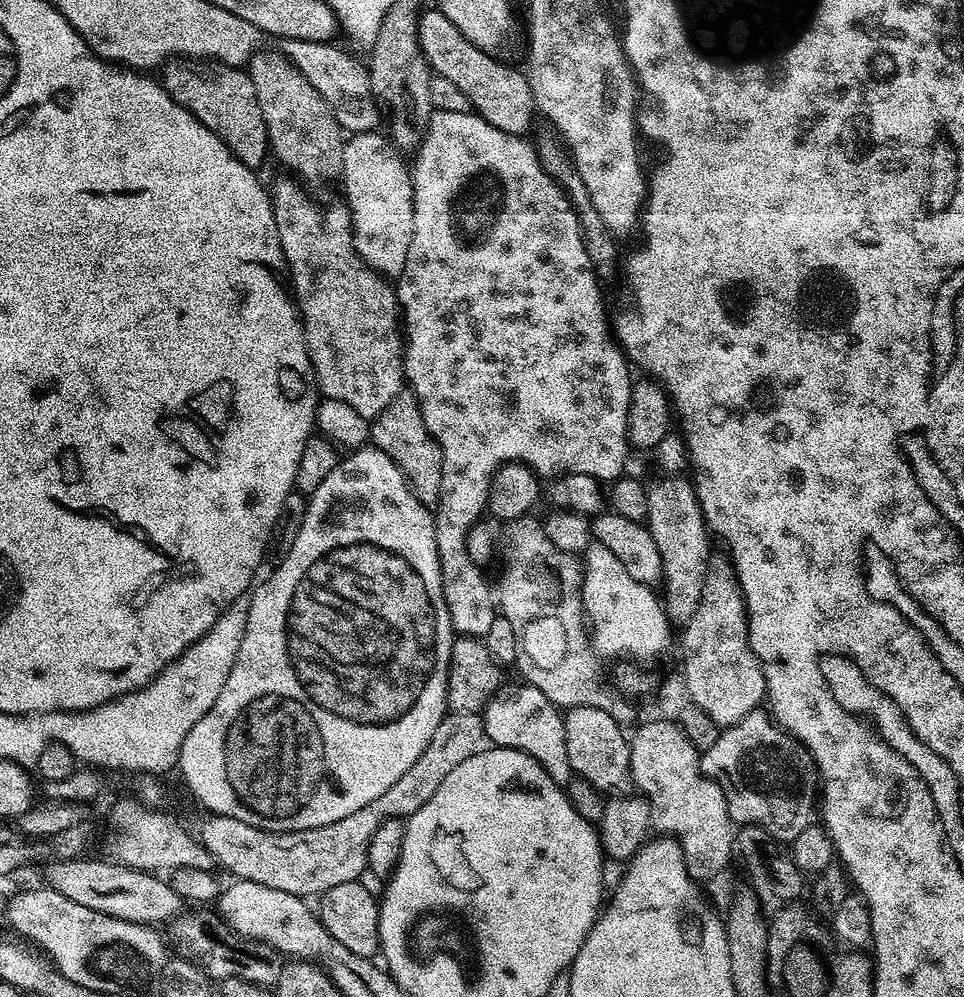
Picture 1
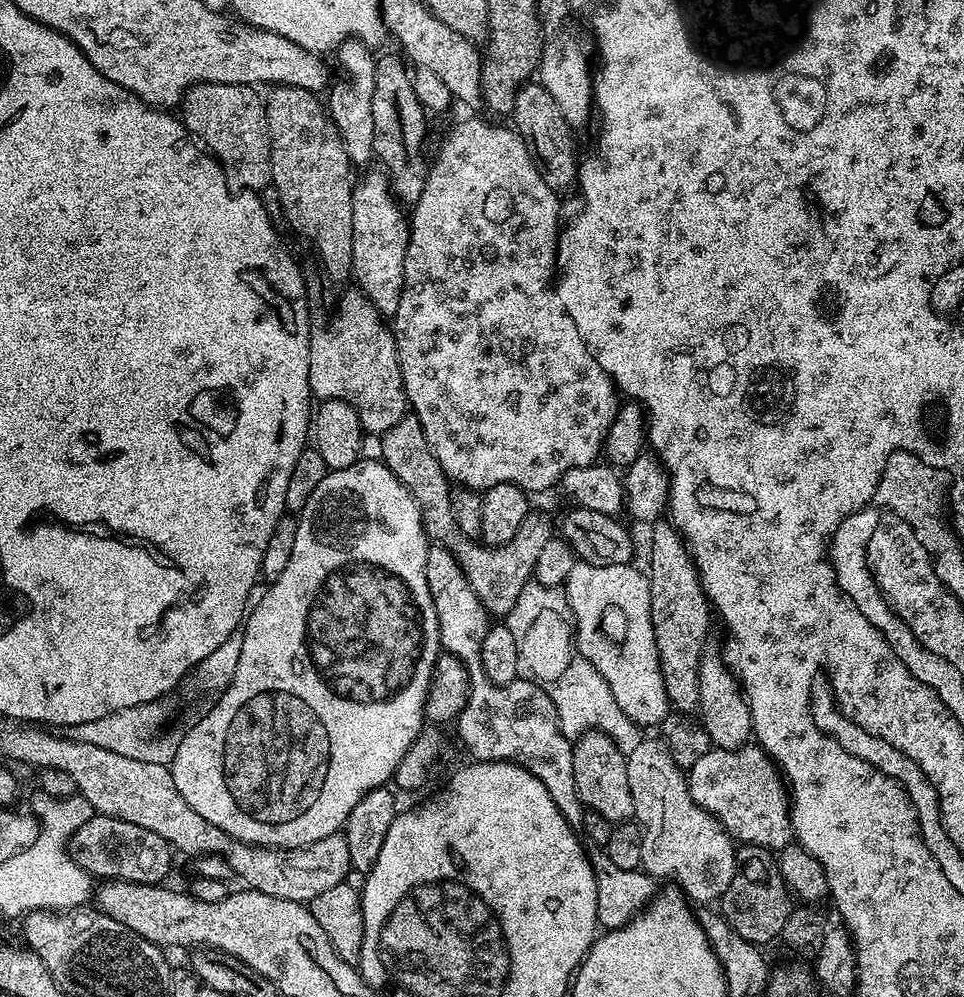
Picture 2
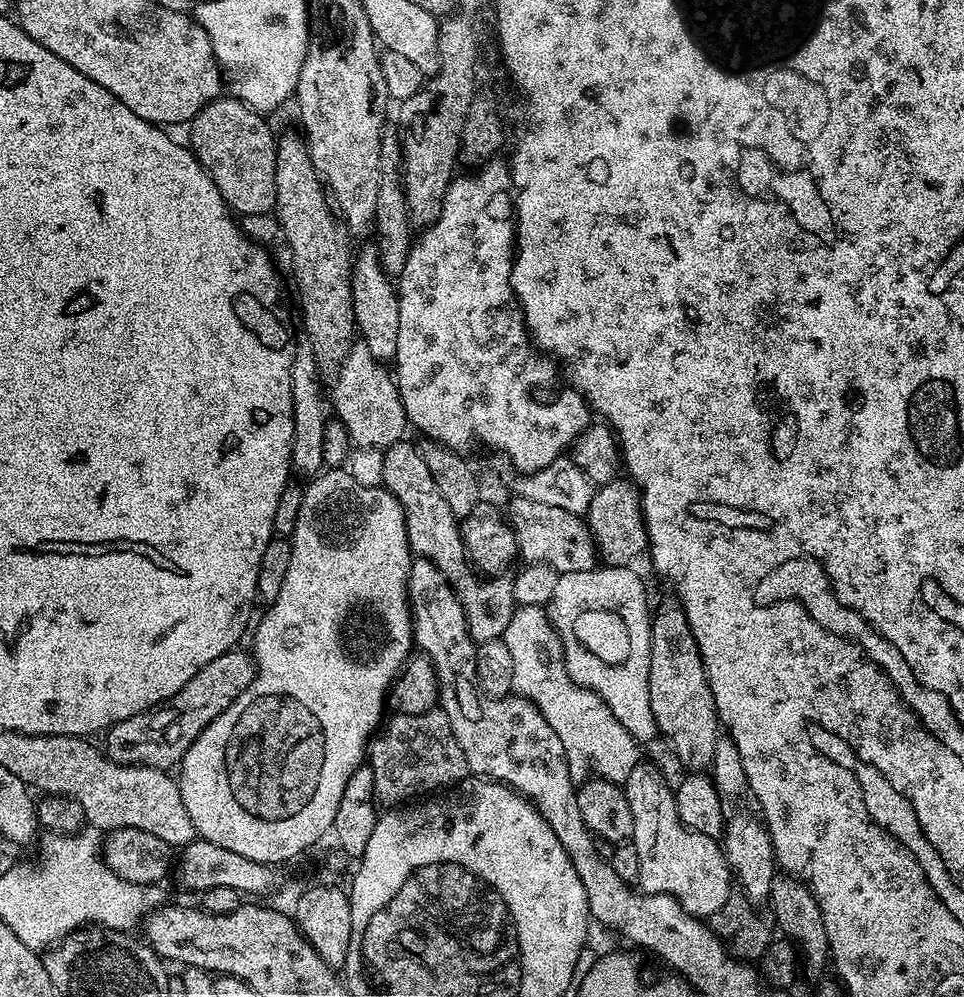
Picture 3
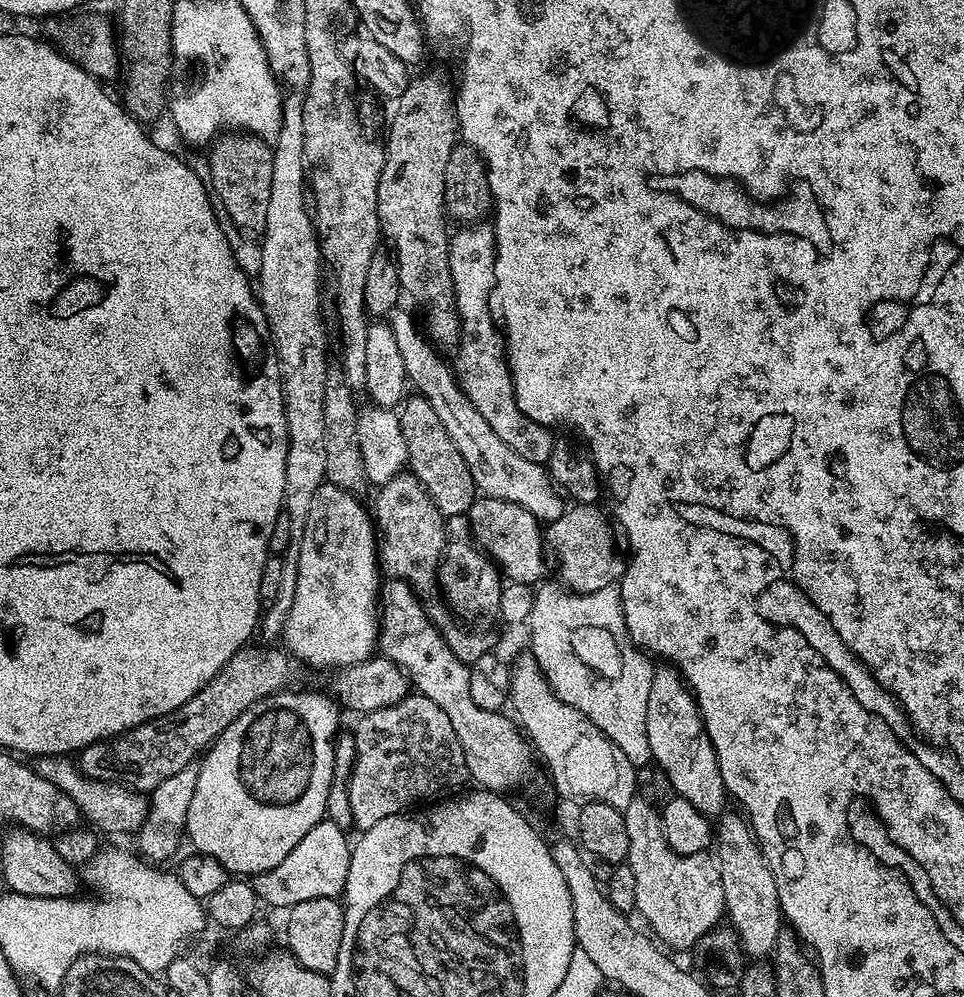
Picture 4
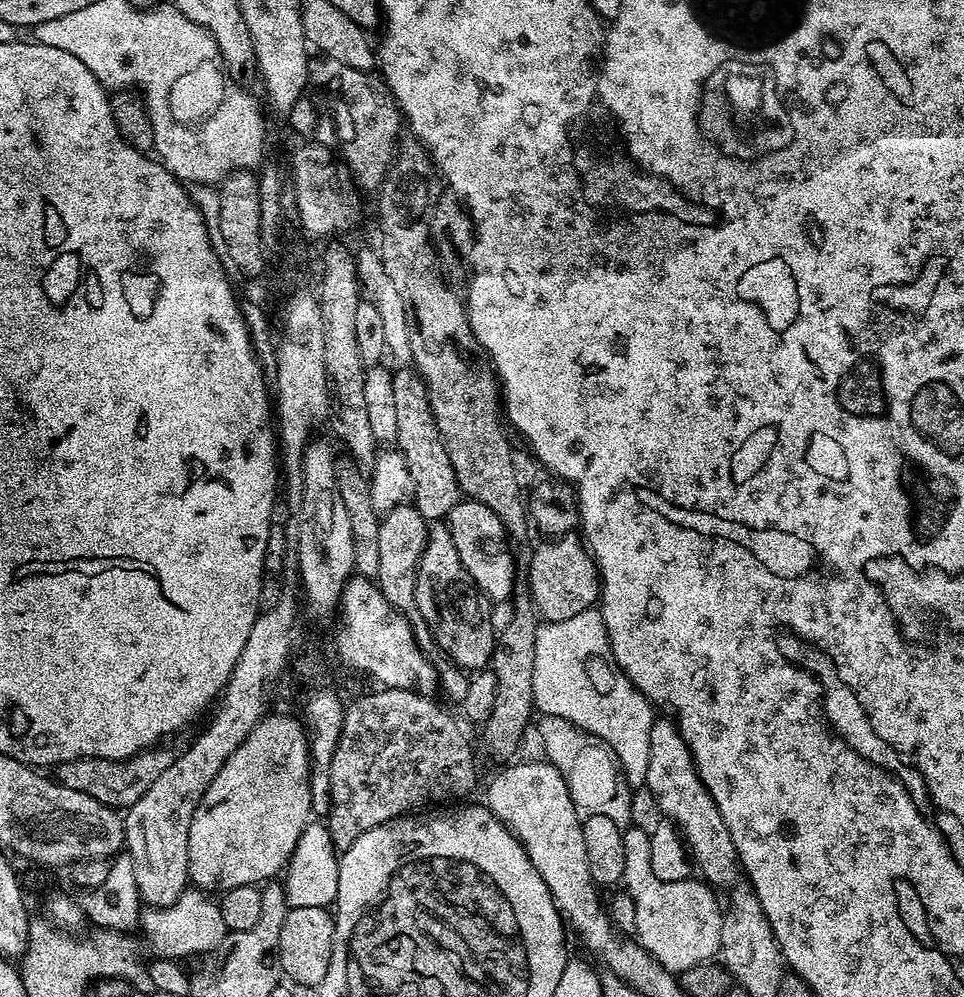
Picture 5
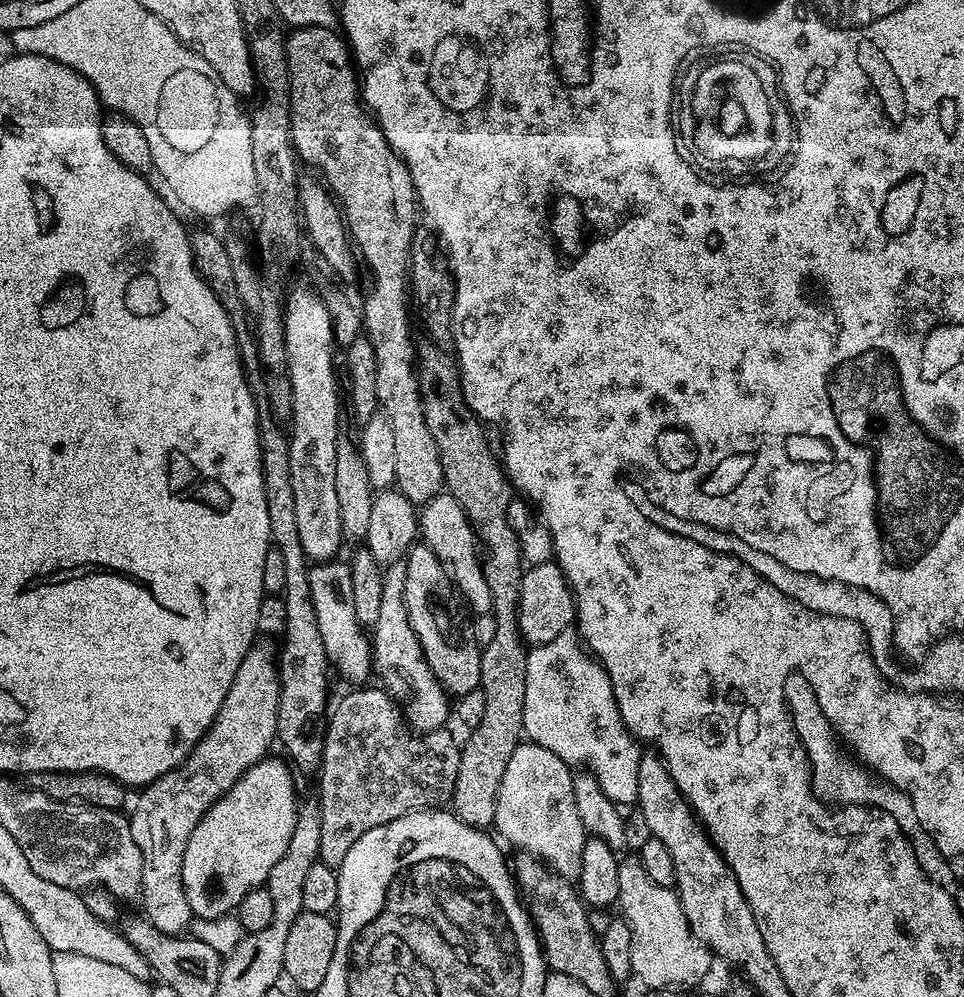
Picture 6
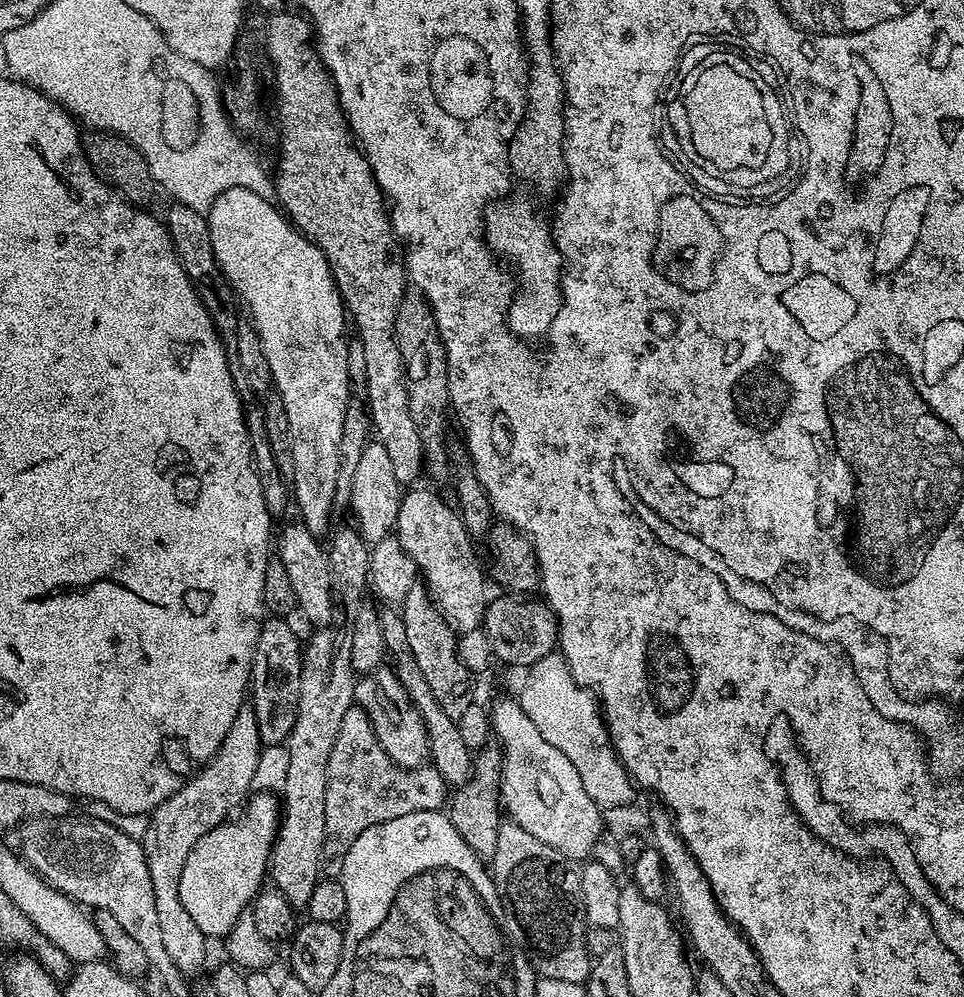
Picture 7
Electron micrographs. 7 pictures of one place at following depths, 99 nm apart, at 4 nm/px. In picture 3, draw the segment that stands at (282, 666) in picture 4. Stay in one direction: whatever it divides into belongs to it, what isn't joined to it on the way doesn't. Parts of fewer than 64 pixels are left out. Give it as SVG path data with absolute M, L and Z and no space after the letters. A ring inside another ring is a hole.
M233 650L214 658L214 662L206 662L206 666L202 666L178 694L107 729L102 743L106 755L119 764L175 769L198 734L202 734L202 730L206 730L206 726L210 726L210 722L214 722L214 718L218 718L218 714L222 714L222 710L226 710L226 706L230 706L230 702L234 702L234 698L238 698L255 678L255 659L247 651L240 651Z

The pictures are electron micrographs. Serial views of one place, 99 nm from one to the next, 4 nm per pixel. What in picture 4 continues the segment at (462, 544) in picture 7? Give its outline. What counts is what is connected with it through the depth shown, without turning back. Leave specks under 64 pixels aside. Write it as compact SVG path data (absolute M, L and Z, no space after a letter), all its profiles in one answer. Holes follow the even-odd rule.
M481 495L472 503L466 515L472 527L472 537L511 583L532 586L545 579L545 533L541 521L534 514L514 502Z

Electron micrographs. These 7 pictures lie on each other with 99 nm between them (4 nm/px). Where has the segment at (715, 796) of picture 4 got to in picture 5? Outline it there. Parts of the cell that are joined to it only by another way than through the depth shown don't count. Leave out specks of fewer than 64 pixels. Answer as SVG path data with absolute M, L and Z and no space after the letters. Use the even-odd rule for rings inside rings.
M653 719L650 726L650 764L646 766L646 778L643 787L648 788L652 800L656 803L655 811L665 821L675 824L684 837L689 857L695 871L705 884L713 889L731 889L737 883L738 861L734 850L734 838L722 822L722 814L714 798L706 790L702 778L696 773L696 763L692 760L690 750L677 728L675 719Z

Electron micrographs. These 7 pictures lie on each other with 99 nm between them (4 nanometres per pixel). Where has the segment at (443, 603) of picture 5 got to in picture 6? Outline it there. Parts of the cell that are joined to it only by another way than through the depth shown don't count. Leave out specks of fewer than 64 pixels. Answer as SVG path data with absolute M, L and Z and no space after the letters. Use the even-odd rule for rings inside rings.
M417 542L408 549L403 565L406 570L404 601L408 611L408 621L414 634L418 634L424 661L430 666L434 678L438 678L438 682L449 697L459 698L477 691L482 674L481 645L472 638L460 640L459 626L444 621L444 596L454 592L448 569L434 554L434 550L430 550L423 542Z

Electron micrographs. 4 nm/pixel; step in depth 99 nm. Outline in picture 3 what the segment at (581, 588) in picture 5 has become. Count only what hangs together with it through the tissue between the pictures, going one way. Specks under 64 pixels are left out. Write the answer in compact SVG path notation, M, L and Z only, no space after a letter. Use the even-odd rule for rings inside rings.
M617 478L599 485L585 512L585 523L596 539L601 561L607 567L627 567L647 551L648 532L641 510L639 489L629 479Z

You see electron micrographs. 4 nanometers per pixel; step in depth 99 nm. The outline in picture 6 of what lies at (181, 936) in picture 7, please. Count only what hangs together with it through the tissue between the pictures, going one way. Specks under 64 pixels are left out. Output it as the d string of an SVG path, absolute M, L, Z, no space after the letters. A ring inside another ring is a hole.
M257 642L253 644L252 649L246 654L246 658L242 658L242 666L238 666L238 674L234 674L234 682L230 682L230 690L226 690L226 698L222 702L222 706L218 710L218 714L214 718L214 722L208 727L208 733L194 746L192 753L184 759L184 763L180 767L174 769L173 772L162 774L162 778L158 778L155 782L147 785L139 793L140 796L136 800L136 805L130 811L130 823L132 833L134 834L134 842L138 842L138 850L142 850L142 886L140 887L140 896L144 900L144 909L142 915L144 919L150 921L158 930L162 930L167 936L179 936L187 933L193 927L194 917L190 910L190 902L186 902L186 890L182 886L182 858L186 854L186 842L190 842L190 834L194 834L194 826L198 826L200 819L206 814L206 810L210 810L210 806L214 806L214 802L218 802L218 798L222 798L232 789L238 782L238 778L242 778L242 774L246 774L246 770L250 770L250 766L257 764L259 760L265 759L269 755L268 747L271 746L272 740L277 739L276 735L276 719L278 718L278 702L280 701L280 673L278 671L278 656L268 644Z

